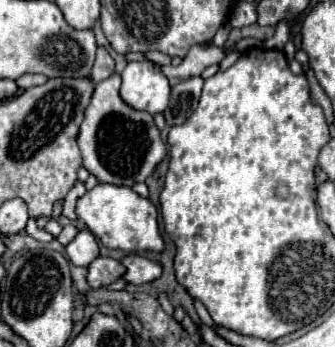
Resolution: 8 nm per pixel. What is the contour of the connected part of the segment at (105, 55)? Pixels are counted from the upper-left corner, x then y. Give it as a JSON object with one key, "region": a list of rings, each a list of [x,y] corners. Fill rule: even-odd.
{"region":[[[98,47],[98,53],[96,53],[96,61],[94,61],[90,79],[96,85],[98,81],[104,81],[106,77],[110,77],[110,73],[116,73],[114,71],[114,59],[110,57],[110,53],[104,47]]]}

